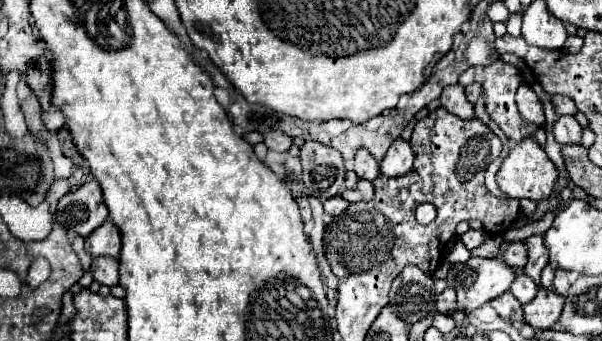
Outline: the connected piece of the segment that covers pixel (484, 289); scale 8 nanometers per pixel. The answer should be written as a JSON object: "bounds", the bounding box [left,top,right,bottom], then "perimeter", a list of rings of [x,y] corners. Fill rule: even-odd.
{"bounds":[447,257,515,311],"perimeter":[[[471,257],[467,263],[455,263],[449,269],[447,285],[457,289],[457,309],[473,311],[509,291],[513,279],[515,269],[501,257]]]}

